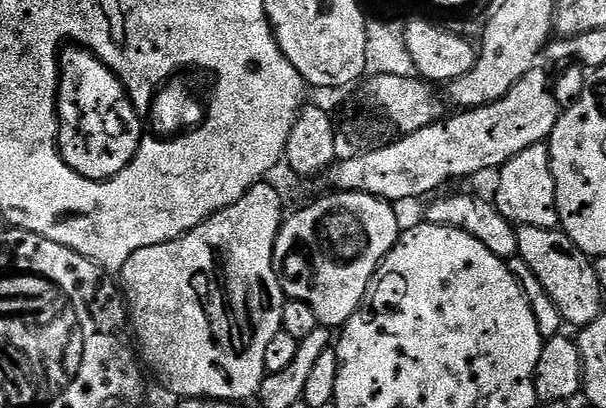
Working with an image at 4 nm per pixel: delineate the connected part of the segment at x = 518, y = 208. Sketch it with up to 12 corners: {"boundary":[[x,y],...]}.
{"boundary":[[545,142],[509,159],[492,202],[510,223],[559,226]]}

